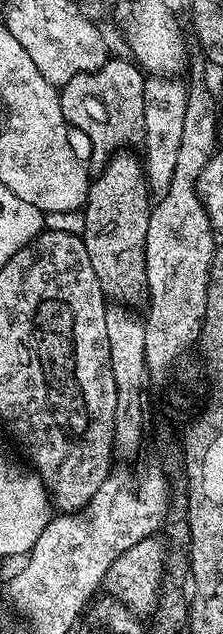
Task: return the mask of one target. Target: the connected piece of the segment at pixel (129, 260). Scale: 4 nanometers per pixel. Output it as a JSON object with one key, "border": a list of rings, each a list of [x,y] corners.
{"border":[[[117,152],[99,167],[100,175],[91,179],[88,187],[88,201],[82,207],[82,215],[84,214],[84,230],[82,229],[82,237],[86,244],[86,256],[90,256],[90,268],[94,268],[94,276],[98,276],[98,284],[104,289],[105,299],[111,300],[113,303],[136,308],[147,299],[147,282],[146,282],[146,238],[147,238],[147,222],[150,211],[150,191],[148,189],[148,179],[144,177],[144,168],[139,157],[136,158],[132,152]]]}

